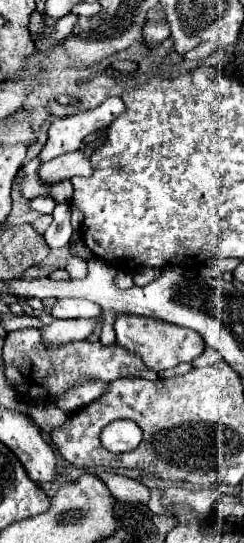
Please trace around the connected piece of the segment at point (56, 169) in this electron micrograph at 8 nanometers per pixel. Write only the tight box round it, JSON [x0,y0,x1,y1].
[38,151,92,183]

